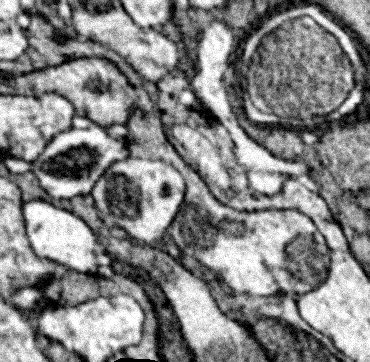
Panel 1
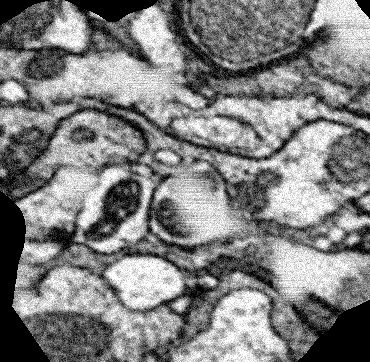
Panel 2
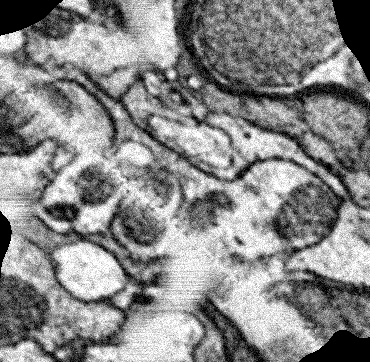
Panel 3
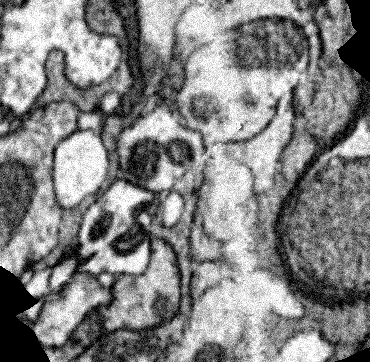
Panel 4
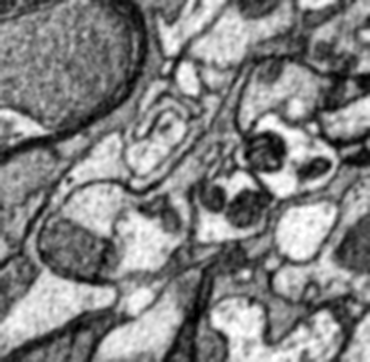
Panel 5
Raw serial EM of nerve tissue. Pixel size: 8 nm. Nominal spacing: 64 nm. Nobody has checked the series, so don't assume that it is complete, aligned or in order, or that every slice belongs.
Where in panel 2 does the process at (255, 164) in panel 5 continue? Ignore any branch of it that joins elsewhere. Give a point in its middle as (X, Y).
(115, 216)

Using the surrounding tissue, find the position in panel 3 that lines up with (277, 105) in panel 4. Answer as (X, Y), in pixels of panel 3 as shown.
(295, 161)

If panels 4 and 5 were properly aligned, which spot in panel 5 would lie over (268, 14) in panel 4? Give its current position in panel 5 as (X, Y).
(60, 280)

